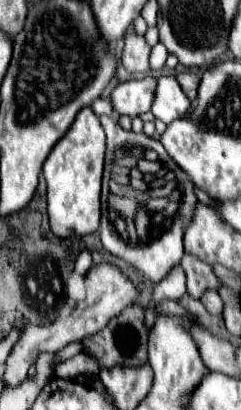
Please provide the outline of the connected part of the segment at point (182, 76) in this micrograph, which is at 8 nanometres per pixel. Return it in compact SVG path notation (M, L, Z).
M195 71L179 73L179 75L177 75L177 81L179 81L181 89L183 89L191 99L197 97L197 89L199 89L199 81L201 81L201 77L199 77Z

